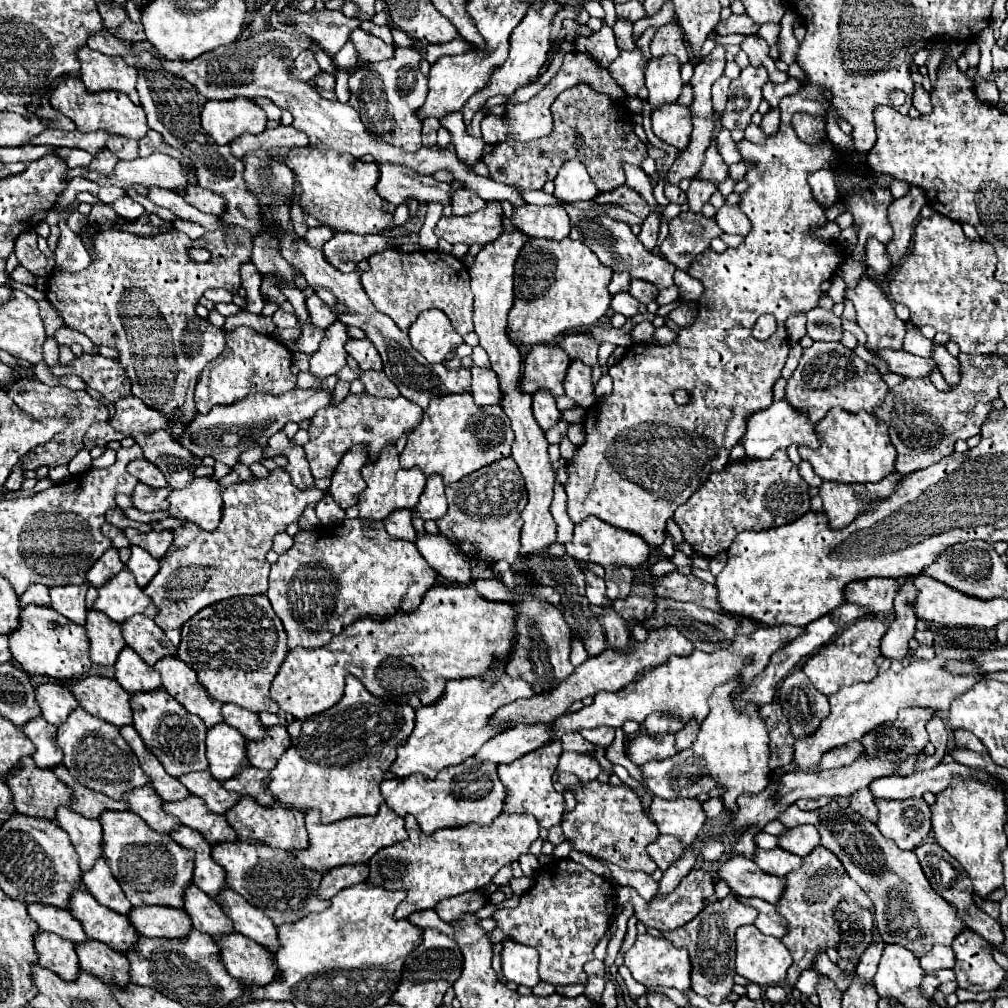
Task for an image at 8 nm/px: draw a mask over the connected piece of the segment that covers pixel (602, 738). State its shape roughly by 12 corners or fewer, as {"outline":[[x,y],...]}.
{"outline":[[594,727],[580,735],[600,747],[614,739],[612,727]]}

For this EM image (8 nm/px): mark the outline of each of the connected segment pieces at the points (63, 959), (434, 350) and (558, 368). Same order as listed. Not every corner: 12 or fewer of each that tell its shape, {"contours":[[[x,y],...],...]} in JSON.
{"contours":[[[40,931],[34,945],[44,969],[72,981],[80,975],[74,943]],[[438,309],[418,315],[410,341],[430,363],[462,343]],[[534,345],[522,391],[564,395],[572,359],[558,345]]]}

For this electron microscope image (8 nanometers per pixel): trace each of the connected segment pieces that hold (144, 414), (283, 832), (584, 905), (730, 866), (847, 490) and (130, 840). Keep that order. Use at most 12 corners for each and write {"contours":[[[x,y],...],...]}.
{"contours":[[[138,397],[120,399],[110,425],[116,431],[168,429],[162,413]],[[252,797],[226,819],[238,839],[300,851],[304,811],[264,807]],[[570,859],[538,871],[498,927],[538,949],[550,985],[582,967],[614,915],[610,881]],[[742,855],[724,861],[718,877],[740,897],[778,903],[784,877],[766,875]],[[900,479],[842,485],[824,481],[820,497],[830,527],[858,513],[888,497]],[[106,811],[104,857],[134,907],[182,907],[194,853]]]}

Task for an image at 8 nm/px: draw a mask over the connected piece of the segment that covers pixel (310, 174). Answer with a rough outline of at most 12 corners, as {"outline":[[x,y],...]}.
{"outline":[[290,149],[298,205],[334,231],[380,235],[378,167]]}

